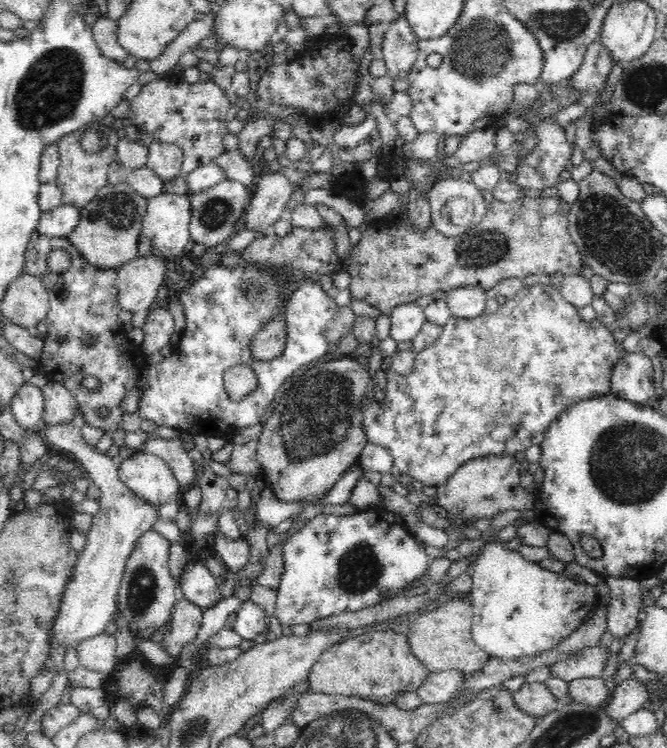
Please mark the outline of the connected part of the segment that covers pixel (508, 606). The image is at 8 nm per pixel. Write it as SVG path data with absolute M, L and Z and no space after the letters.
M495 540L482 546L472 570L469 571L472 577L472 638L480 649L502 661L537 655L556 648L600 606L594 585L578 583L566 577L564 571L547 570L540 563L526 560L517 550L508 549L505 543Z

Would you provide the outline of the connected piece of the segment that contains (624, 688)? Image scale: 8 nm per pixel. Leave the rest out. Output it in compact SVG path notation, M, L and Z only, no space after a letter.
M631 676L616 686L612 693L612 700L604 708L604 711L614 721L621 722L623 718L626 718L635 710L642 709L644 704L648 702L648 698L650 698L648 685Z

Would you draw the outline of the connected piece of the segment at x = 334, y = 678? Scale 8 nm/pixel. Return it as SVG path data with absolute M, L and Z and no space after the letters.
M366 629L364 633L356 637L346 638L346 640L327 648L320 655L320 658L312 664L307 680L309 682L309 690L314 693L358 696L386 705L394 703L396 696L400 692L416 692L418 686L422 686L422 682L426 680L426 676L430 673L424 667L424 663L412 653L410 643L408 643L408 635L398 633L393 629L388 631L370 631Z

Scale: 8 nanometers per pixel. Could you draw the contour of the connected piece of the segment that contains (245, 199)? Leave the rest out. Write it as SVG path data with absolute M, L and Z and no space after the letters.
M224 179L212 188L206 188L198 194L190 195L190 207L192 216L190 218L190 236L195 243L202 243L206 248L216 246L226 238L235 234L239 225L243 222L244 214L252 193L249 187L245 187L236 180Z

